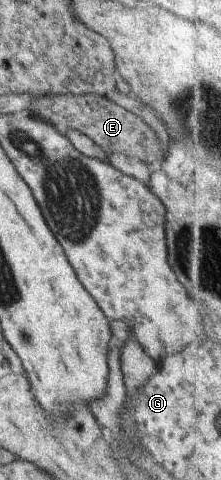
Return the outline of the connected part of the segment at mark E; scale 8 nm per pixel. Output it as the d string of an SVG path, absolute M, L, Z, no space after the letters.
M64 93L45 101L35 101L29 109L31 115L43 118L58 128L58 131L76 129L93 139L107 155L120 153L139 159L151 167L156 167L168 156L162 151L158 135L141 118L104 96L85 96Z

